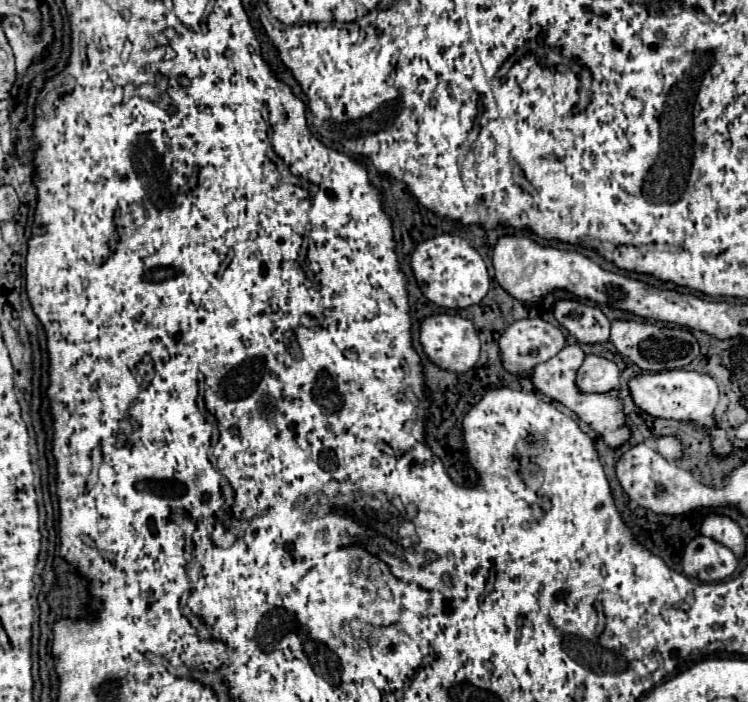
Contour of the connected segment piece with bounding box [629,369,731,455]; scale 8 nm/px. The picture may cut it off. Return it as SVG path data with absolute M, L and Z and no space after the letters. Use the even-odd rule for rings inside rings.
M673 369L673 371L663 371L663 373L647 373L647 375L637 375L629 383L631 395L637 403L639 409L649 413L651 417L663 417L663 419L679 419L679 421L695 421L697 425L703 425L711 431L711 443L713 449L721 455L731 453L731 441L727 433L713 423L713 409L719 401L719 387L713 377L697 373L697 371L687 371L687 369Z

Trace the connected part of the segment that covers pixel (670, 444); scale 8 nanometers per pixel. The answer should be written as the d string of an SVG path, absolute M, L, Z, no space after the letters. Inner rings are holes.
M659 437L657 439L657 447L659 447L659 453L665 459L679 459L683 455L681 443L675 437Z

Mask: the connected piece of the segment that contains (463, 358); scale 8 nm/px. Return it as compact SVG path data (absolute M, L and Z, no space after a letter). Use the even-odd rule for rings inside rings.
M431 315L421 323L421 345L429 359L437 363L441 369L465 373L479 359L479 337L469 319L459 315Z

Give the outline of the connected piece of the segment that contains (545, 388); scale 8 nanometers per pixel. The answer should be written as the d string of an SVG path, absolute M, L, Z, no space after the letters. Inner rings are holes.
M567 345L553 359L535 365L535 369L533 369L529 379L531 379L531 383L535 385L537 391L541 391L543 395L551 397L553 401L563 403L581 421L585 421L591 429L595 429L595 433L605 441L607 447L619 449L631 437L631 431L627 427L627 415L623 411L621 391L619 389L611 389L607 393L583 393L583 391L579 391L577 383L575 383L575 375L577 375L577 369L581 367L583 359L585 359L585 353L583 353L583 349L579 345Z

